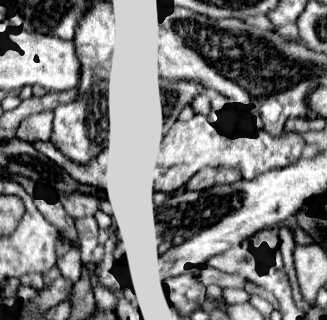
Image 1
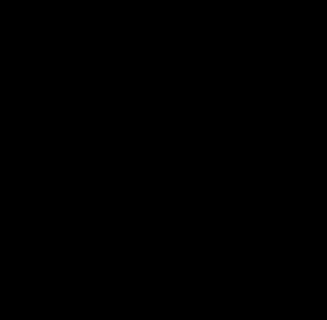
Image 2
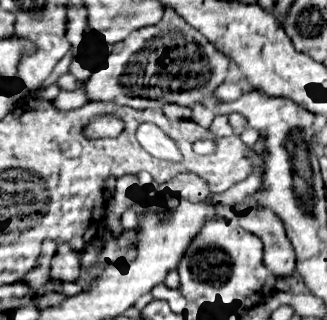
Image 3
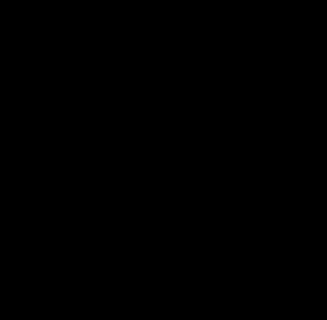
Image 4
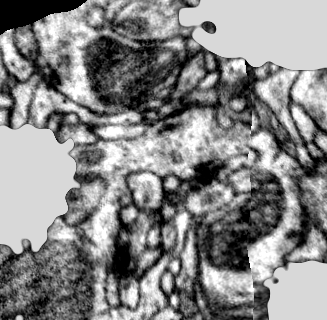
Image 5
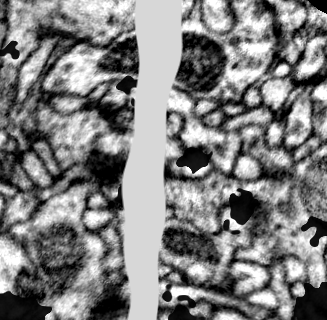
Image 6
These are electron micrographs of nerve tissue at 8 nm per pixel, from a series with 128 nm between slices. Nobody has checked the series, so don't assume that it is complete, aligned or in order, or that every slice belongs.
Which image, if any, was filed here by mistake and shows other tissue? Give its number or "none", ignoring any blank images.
none

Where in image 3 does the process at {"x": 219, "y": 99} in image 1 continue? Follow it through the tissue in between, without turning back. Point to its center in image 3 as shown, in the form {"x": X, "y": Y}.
{"x": 227, "y": 92}

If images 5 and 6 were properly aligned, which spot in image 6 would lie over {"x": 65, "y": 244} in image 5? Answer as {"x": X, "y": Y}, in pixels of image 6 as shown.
{"x": 299, "y": 199}

